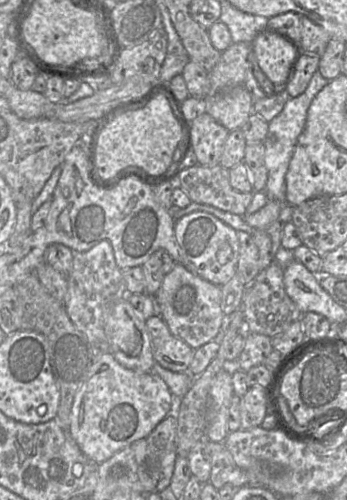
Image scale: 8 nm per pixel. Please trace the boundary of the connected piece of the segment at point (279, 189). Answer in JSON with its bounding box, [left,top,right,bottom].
[263,71,329,202]

